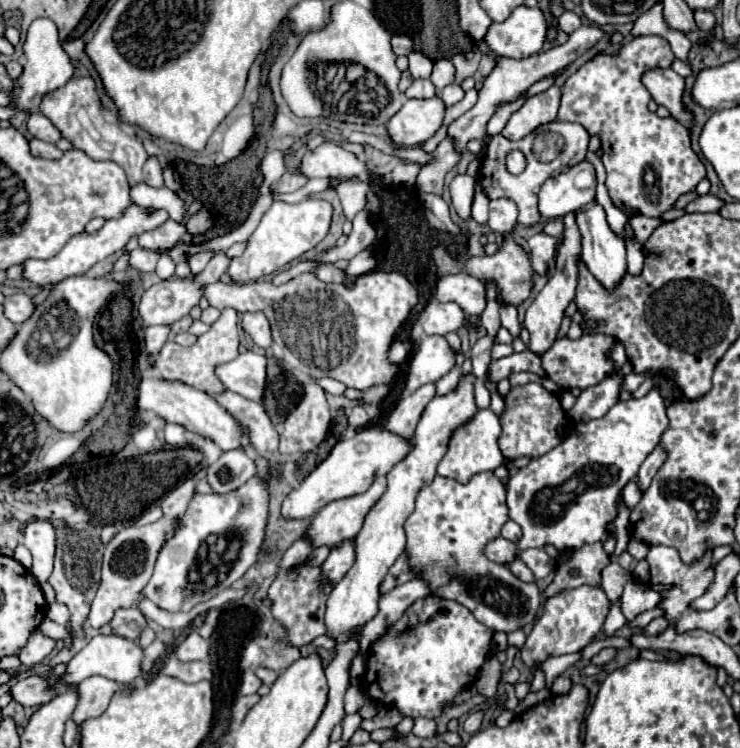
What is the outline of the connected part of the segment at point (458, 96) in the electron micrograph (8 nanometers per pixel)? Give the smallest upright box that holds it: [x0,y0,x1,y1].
[443,84,465,106]

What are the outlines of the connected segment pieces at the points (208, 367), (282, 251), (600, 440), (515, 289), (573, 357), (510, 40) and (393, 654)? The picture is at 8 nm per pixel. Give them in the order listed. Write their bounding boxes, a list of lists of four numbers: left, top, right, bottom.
[[155,308,239,396],[227,198,331,284],[507,390,669,556],[465,238,531,304],[543,334,617,388],[485,6,547,58],[363,596,493,718]]

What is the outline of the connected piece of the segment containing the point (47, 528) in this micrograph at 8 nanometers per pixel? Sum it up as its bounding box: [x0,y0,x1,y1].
[23,520,55,584]

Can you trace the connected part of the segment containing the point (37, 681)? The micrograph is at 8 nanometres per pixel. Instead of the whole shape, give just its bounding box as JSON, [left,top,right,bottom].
[11,676,57,706]

